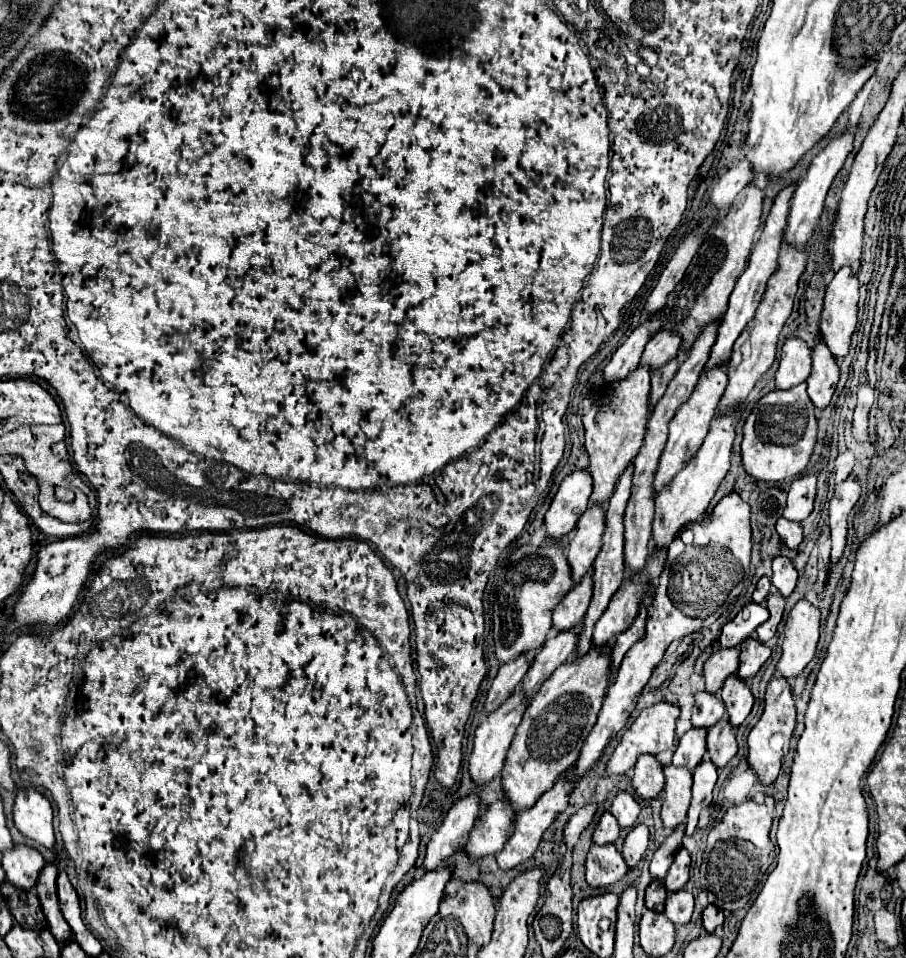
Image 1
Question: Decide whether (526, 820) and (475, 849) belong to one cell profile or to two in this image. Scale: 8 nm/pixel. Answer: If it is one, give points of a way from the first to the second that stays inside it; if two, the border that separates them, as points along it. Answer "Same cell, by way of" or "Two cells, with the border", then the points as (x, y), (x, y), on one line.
Two cells, with the border (496, 856), (503, 850), (508, 836), (511, 836), (512, 822), (515, 821), (516, 812)

